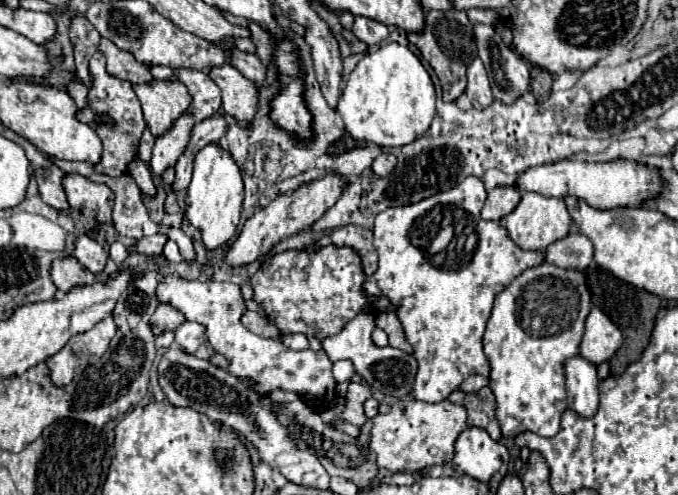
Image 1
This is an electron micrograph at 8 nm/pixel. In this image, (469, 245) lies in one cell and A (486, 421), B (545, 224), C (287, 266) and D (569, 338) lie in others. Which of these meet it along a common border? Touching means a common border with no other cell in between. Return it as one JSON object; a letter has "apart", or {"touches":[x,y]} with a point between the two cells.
{"A":{"touches":[452,393]},"B":{"touches":[514,242]},"C":{"touches":[363,290]},"D":{"touches":[491,312]}}

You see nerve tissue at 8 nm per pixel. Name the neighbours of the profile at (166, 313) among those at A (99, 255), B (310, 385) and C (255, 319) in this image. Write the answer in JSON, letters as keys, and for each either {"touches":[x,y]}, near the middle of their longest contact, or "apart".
{"A":"apart","B":{"touches":[175,308]},"C":"apart"}

